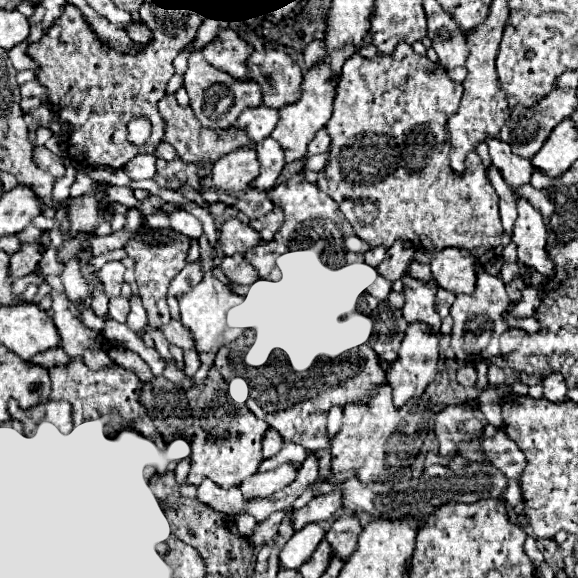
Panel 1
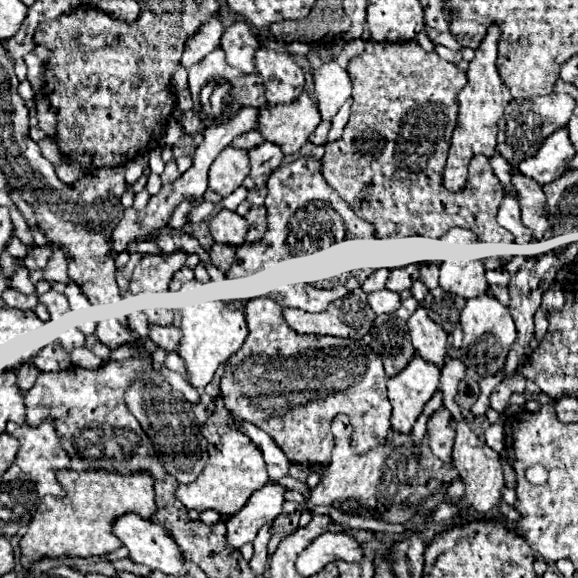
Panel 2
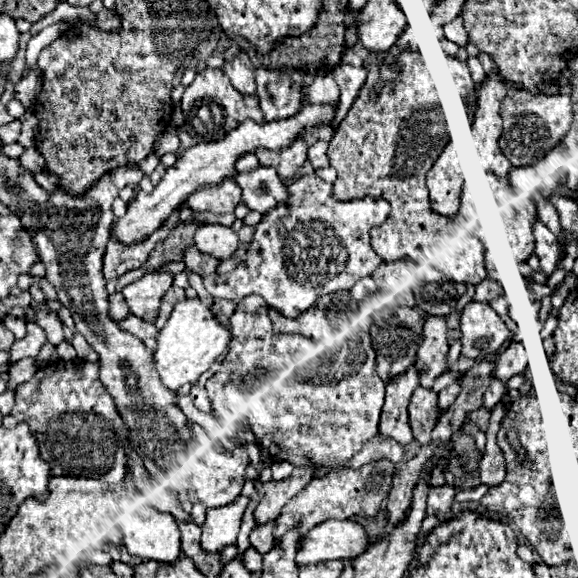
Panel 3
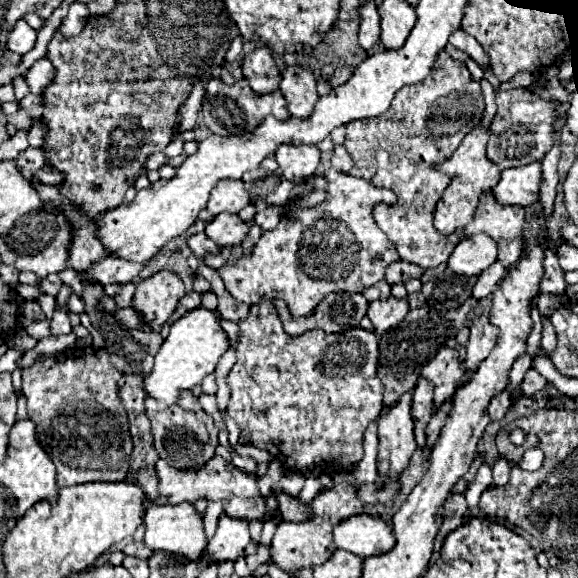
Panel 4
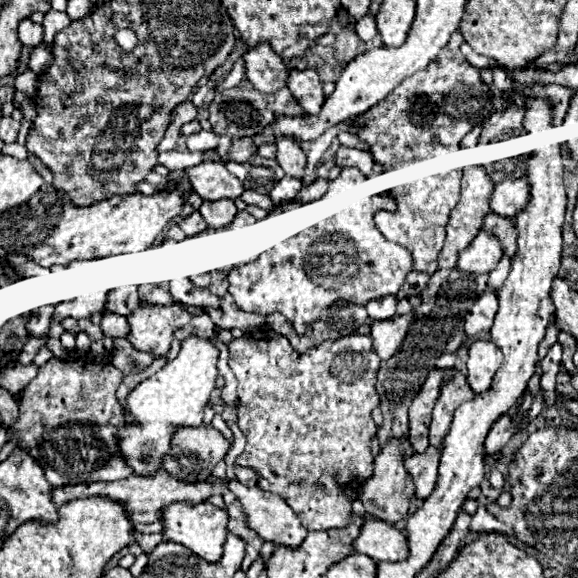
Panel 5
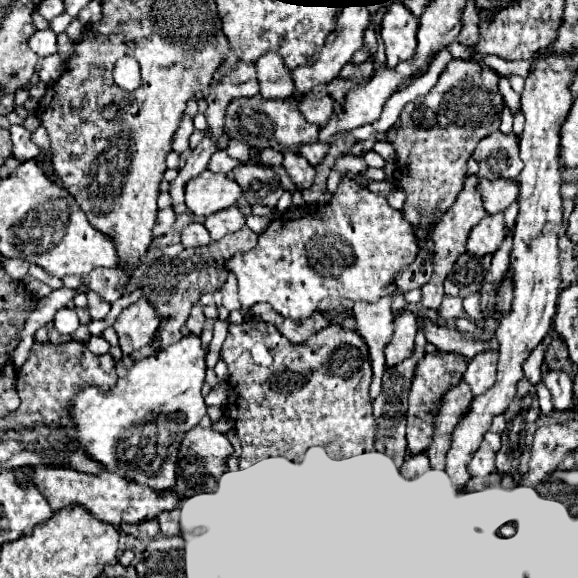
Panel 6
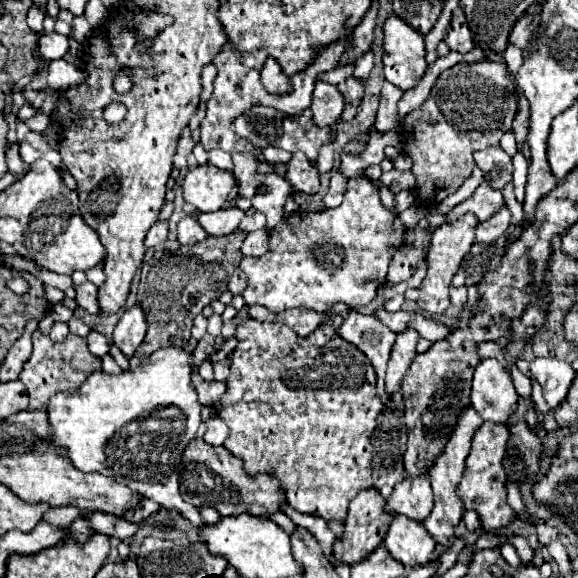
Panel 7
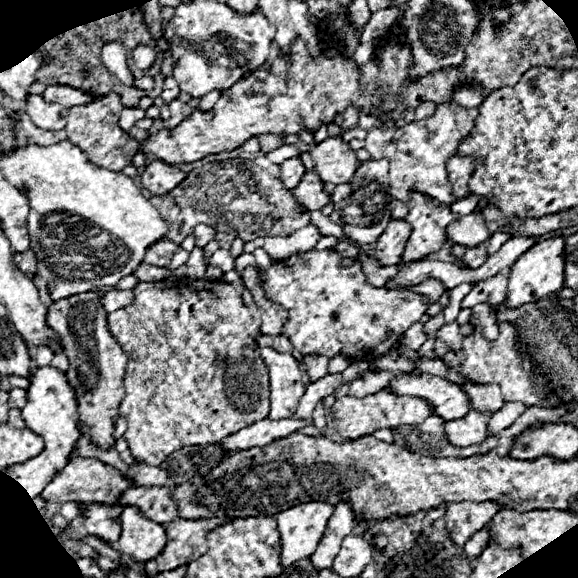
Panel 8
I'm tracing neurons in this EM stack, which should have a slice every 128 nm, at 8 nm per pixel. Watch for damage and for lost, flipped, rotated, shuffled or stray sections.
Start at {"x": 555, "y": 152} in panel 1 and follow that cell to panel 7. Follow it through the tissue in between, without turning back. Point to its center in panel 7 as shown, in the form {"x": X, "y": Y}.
{"x": 486, "y": 202}

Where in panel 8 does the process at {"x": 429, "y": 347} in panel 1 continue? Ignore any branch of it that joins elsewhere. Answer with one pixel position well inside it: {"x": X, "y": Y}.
{"x": 85, "y": 480}

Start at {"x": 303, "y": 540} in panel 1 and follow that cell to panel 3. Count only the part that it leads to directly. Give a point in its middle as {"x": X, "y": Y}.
{"x": 334, "y": 539}

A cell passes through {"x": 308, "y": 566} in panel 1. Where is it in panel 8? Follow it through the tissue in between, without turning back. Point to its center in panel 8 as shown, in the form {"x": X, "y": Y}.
{"x": 100, "y": 521}

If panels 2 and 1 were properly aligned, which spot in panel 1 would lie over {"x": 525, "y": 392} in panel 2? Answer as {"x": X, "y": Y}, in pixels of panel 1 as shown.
{"x": 521, "y": 377}

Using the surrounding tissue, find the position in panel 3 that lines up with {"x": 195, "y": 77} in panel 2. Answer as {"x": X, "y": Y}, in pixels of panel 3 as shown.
{"x": 185, "y": 94}

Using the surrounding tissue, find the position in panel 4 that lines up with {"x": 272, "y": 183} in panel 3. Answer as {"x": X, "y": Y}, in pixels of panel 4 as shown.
{"x": 283, "y": 177}

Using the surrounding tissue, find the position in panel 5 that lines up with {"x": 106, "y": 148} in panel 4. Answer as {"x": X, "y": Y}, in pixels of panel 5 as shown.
{"x": 103, "y": 139}

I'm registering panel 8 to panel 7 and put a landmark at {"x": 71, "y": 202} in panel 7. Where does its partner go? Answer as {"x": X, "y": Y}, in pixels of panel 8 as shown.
{"x": 248, "y": 58}

